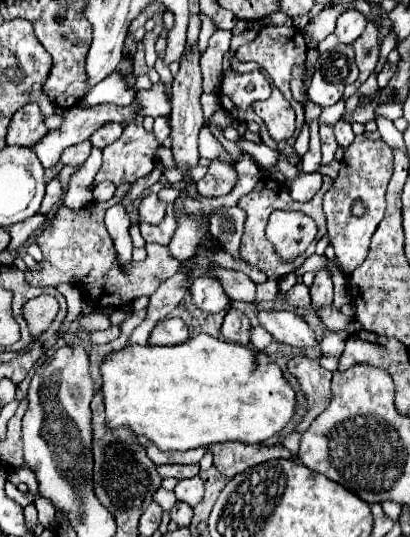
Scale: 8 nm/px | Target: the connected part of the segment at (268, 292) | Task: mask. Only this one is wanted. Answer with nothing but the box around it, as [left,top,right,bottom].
[254,280,278,304]

